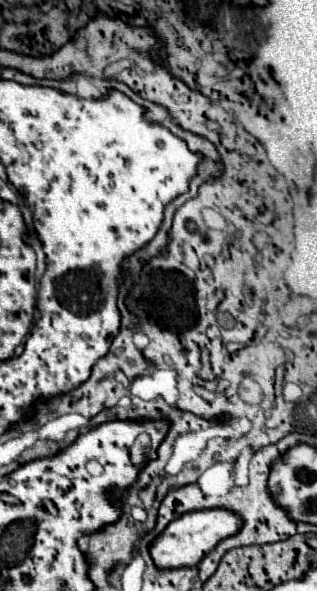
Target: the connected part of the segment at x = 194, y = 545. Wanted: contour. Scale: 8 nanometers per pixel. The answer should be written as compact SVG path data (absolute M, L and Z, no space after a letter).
M211 508L211 510L193 510L187 512L175 522L171 522L163 534L151 546L151 556L157 566L163 568L181 568L181 566L197 566L205 554L209 554L221 540L235 536L243 528L243 518L229 508Z

